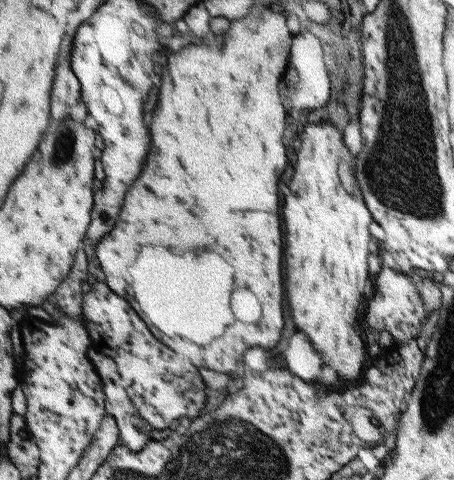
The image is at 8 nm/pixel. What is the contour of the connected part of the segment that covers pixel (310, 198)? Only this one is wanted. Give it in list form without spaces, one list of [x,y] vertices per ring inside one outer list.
[[[320,123],[318,125],[306,125],[304,129],[304,137],[302,137],[302,147],[296,155],[296,171],[294,171],[294,179],[290,181],[290,195],[286,199],[286,231],[290,231],[290,235],[286,235],[286,239],[290,239],[290,247],[286,247],[286,281],[290,277],[290,293],[288,293],[288,283],[286,283],[286,295],[290,295],[290,315],[296,323],[296,329],[306,333],[314,345],[314,349],[322,355],[324,363],[332,369],[338,371],[338,377],[344,377],[344,379],[357,379],[358,375],[362,373],[362,361],[364,361],[364,345],[352,325],[356,323],[356,317],[358,317],[358,303],[360,303],[360,297],[364,293],[364,287],[366,287],[366,281],[368,281],[368,245],[372,241],[370,237],[370,231],[368,231],[368,225],[372,223],[375,219],[369,208],[365,199],[362,197],[358,188],[355,189],[355,192],[350,195],[348,191],[342,185],[340,177],[338,176],[338,167],[340,167],[340,162],[343,159],[351,159],[352,156],[350,150],[346,147],[346,144],[343,140],[343,130],[334,127],[333,125],[324,125]]]

